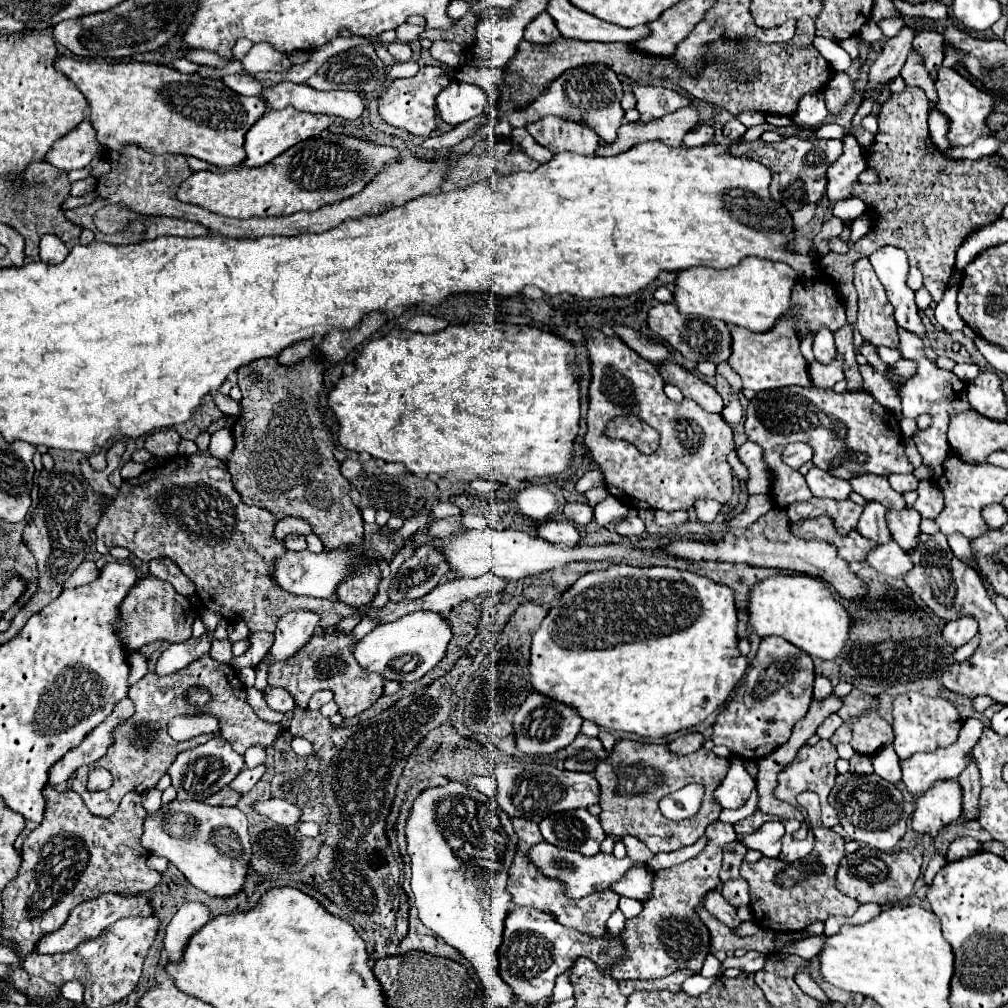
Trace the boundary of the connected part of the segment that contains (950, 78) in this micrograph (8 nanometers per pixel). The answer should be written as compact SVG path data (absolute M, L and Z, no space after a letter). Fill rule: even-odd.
M940 68L938 80L936 80L936 90L938 90L938 108L950 118L950 134L948 138L952 140L954 146L960 144L970 144L980 136L988 136L990 130L986 126L986 116L994 110L994 100L988 92L980 92L976 86L972 86L966 78L962 78L956 70L952 68Z

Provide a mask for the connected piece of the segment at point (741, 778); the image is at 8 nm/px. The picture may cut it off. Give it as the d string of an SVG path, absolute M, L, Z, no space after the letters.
M732 758L726 778L720 782L720 786L714 792L716 804L720 804L722 808L740 808L746 804L752 788L754 788L754 780L746 772L744 760Z

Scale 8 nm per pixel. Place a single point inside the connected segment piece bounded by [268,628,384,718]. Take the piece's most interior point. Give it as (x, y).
(327, 663)

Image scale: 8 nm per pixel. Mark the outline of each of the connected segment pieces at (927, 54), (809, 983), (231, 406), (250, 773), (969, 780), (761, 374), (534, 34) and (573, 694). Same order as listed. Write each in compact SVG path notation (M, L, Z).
M920 30L918 34L916 34L916 38L912 40L912 44L914 44L914 48L926 58L926 68L932 72L932 70L936 70L936 68L940 68L940 64L942 64L942 58L944 58L944 54L942 54L942 36L936 32L936 30Z
M798 970L798 974L796 974L796 982L798 982L798 986L802 988L802 990L806 990L812 998L816 998L816 1000L820 1000L820 1002L830 1002L828 1000L828 996L820 990L820 986L810 978L810 974L806 974L804 970Z
M214 392L214 402L216 402L216 406L220 408L220 412L224 412L226 416L238 416L240 414L240 402L236 402L236 400L232 400L230 396L224 396L224 394L220 394L220 392Z
M264 764L256 766L256 768L242 768L240 774L230 782L230 788L238 790L240 796L246 796L254 788L254 784L264 776L264 772L266 772Z
M972 760L958 776L964 790L964 816L968 820L978 818L978 798L980 798L980 772Z
M794 318L778 320L768 332L750 332L740 326L730 326L732 332L732 356L728 364L732 370L742 378L744 388L762 392L762 390L772 390L772 388L782 388L782 386L810 386L808 378L808 366L800 354L800 342L792 330Z
M542 12L540 18L536 18L526 26L524 38L532 44L552 44L552 40L560 38L560 32L556 30L556 24L552 22L552 18L546 12Z
M608 566L600 572L584 574L580 580L576 580L570 590L566 590L558 604L550 608L548 616L544 618L542 626L534 632L532 644L530 644L530 684L532 690L538 694L544 694L556 702L562 702L566 706L574 706L574 710L584 720L592 720L604 730L622 730L622 732L634 732L642 738L662 738L676 732L686 732L694 728L696 724L704 722L714 710L718 710L726 698L732 694L738 680L744 676L748 668L748 660L738 652L738 636L736 636L736 606L734 606L734 592L728 586L710 582L708 578L696 576L692 572L682 572L674 568L664 566L652 566L652 568L636 568L636 566Z

